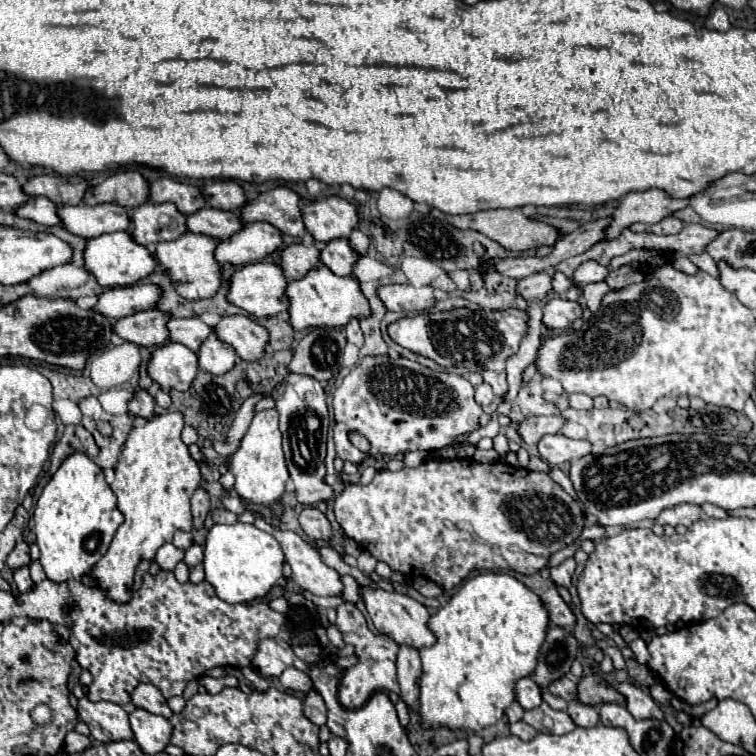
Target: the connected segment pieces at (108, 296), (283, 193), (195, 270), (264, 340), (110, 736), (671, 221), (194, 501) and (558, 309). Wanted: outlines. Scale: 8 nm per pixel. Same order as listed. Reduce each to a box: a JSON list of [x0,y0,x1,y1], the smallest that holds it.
[[95,283,163,321],[241,187,305,237],[155,233,221,301],[215,315,269,361],[77,697,133,741],[647,217,683,235],[191,489,209,529],[543,297,583,331]]

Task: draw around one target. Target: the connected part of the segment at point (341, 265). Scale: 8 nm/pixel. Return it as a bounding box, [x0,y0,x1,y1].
[321,239,361,275]

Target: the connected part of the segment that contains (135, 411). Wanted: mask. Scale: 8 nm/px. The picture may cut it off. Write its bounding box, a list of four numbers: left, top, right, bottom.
[129,389,155,417]

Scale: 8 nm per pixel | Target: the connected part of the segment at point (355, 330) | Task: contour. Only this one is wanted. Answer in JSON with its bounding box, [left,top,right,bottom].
[345,321,363,347]

